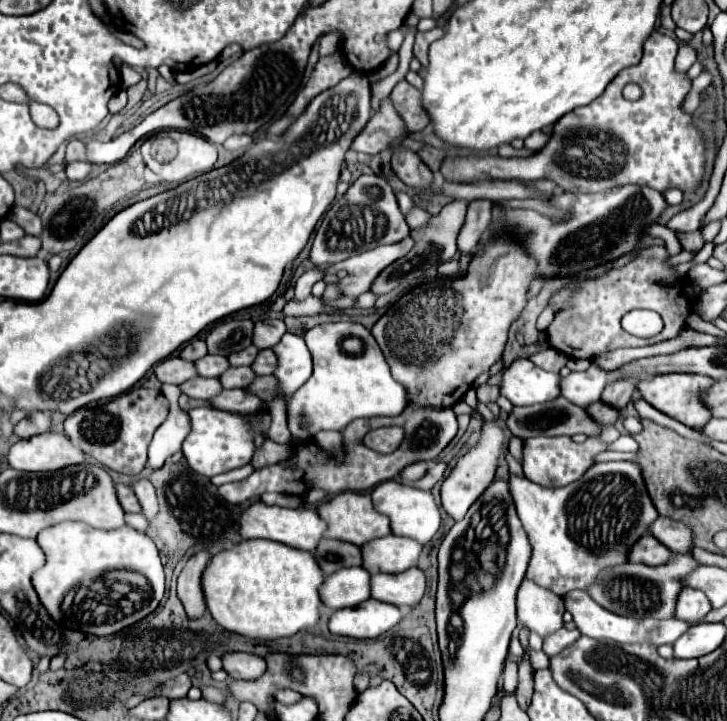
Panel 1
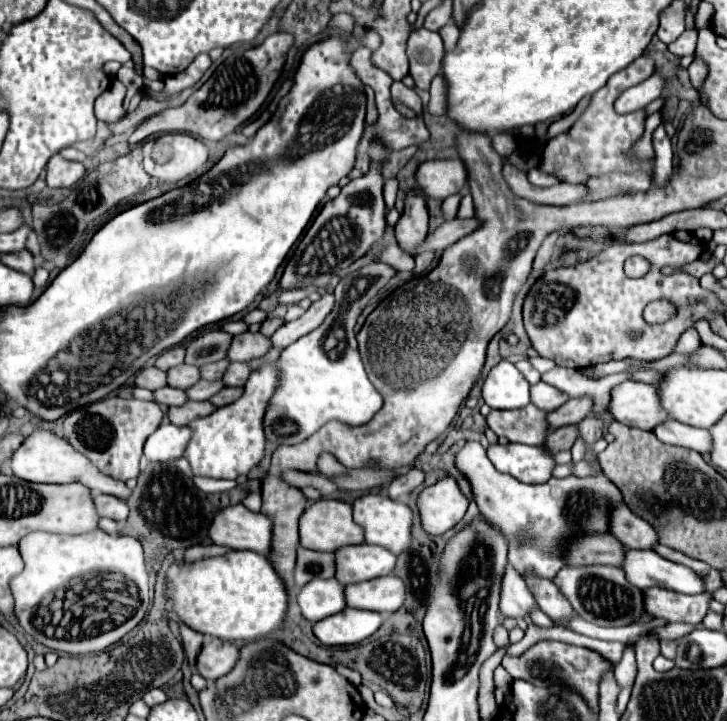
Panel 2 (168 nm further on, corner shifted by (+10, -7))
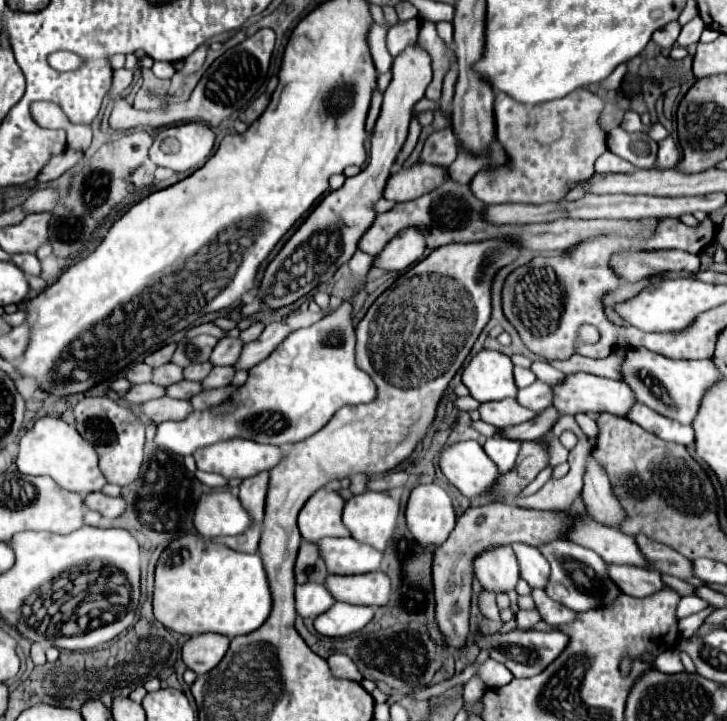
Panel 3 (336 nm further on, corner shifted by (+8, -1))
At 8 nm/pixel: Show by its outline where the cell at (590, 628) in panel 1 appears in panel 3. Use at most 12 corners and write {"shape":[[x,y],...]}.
{"shape":[[514,545],[522,579],[546,589],[550,565],[538,549]]}

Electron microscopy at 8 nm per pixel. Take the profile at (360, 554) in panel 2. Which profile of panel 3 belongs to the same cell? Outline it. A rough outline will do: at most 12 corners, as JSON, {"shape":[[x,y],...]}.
{"shape":[[352,537],[318,541],[334,575],[378,571],[382,551]]}

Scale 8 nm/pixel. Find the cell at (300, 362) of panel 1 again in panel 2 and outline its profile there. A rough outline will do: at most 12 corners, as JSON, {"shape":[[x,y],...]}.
{"shape":[[276,365],[238,401],[188,425],[194,475],[236,479],[264,459],[262,417]]}

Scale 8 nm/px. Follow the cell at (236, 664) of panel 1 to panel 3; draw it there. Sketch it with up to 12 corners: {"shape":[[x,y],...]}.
{"shape":[[218,633],[194,635],[182,659],[198,675],[222,661],[230,639]]}

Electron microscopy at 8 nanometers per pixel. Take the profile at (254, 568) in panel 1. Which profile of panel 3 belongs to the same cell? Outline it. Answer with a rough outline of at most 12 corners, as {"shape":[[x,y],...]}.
{"shape":[[184,535],[156,565],[154,617],[246,635],[270,585],[258,553]]}

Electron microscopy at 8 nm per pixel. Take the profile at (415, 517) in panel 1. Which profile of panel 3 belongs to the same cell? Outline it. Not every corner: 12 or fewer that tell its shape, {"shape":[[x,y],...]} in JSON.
{"shape":[[366,491],[346,501],[342,521],[356,541],[384,551],[398,499]]}

